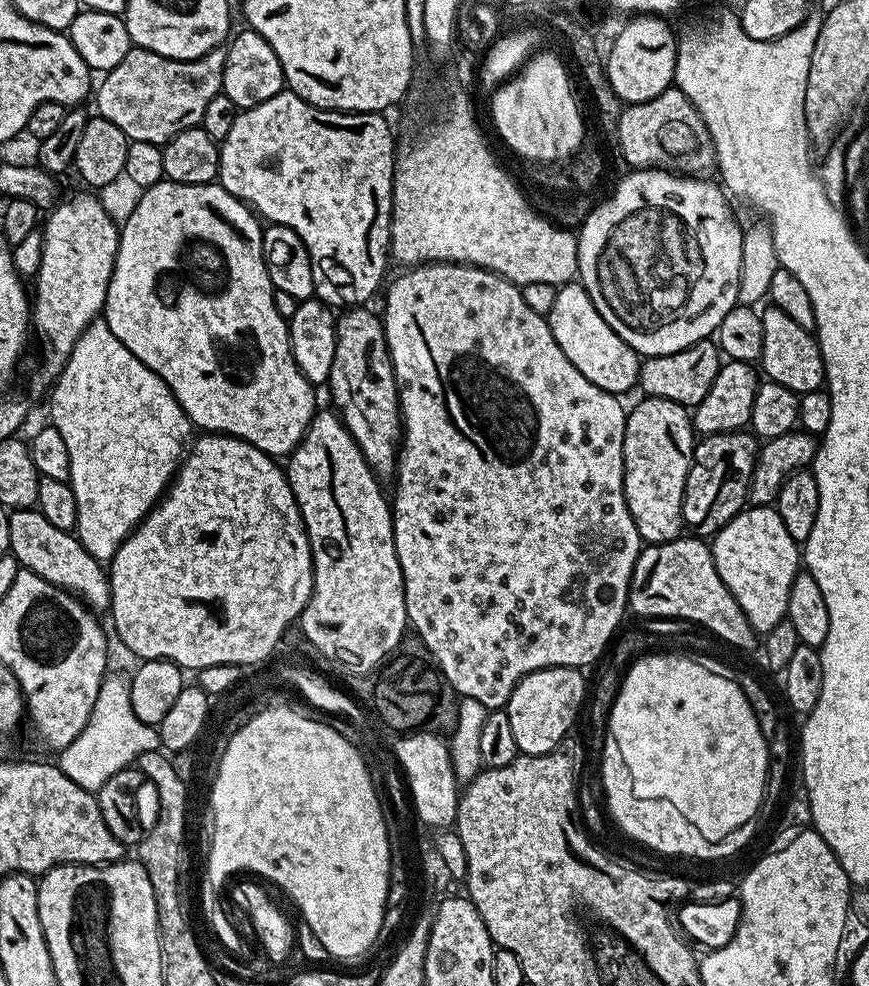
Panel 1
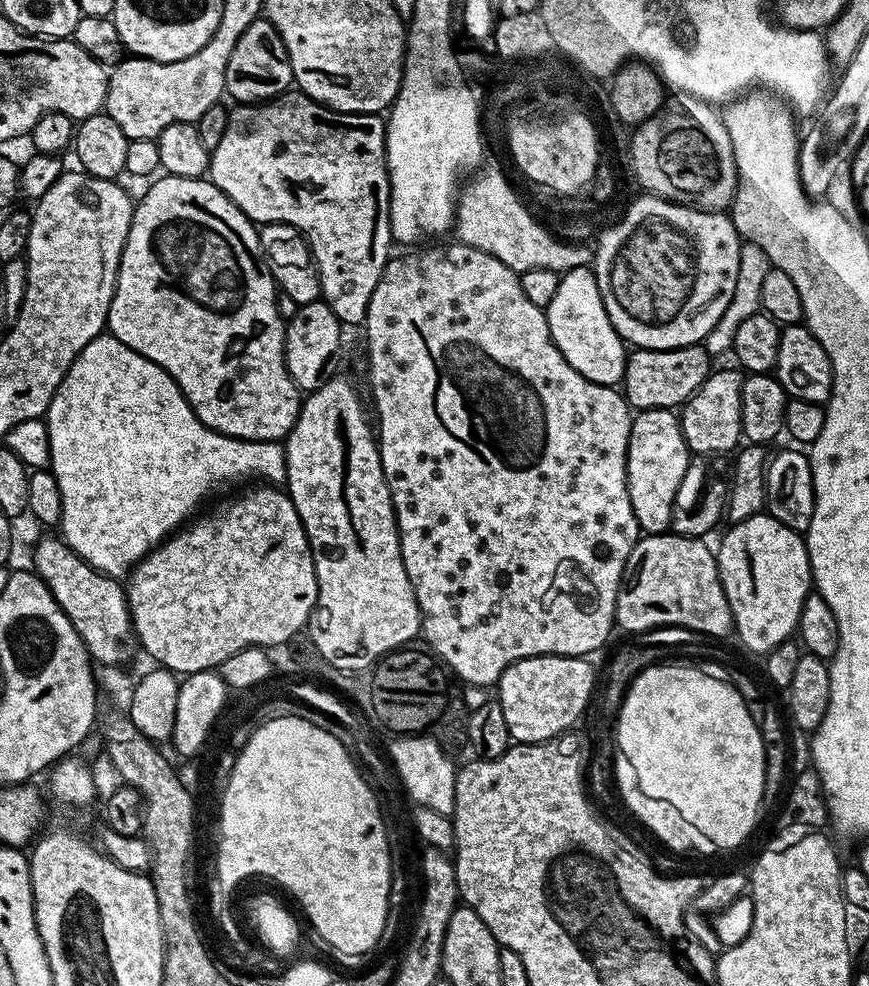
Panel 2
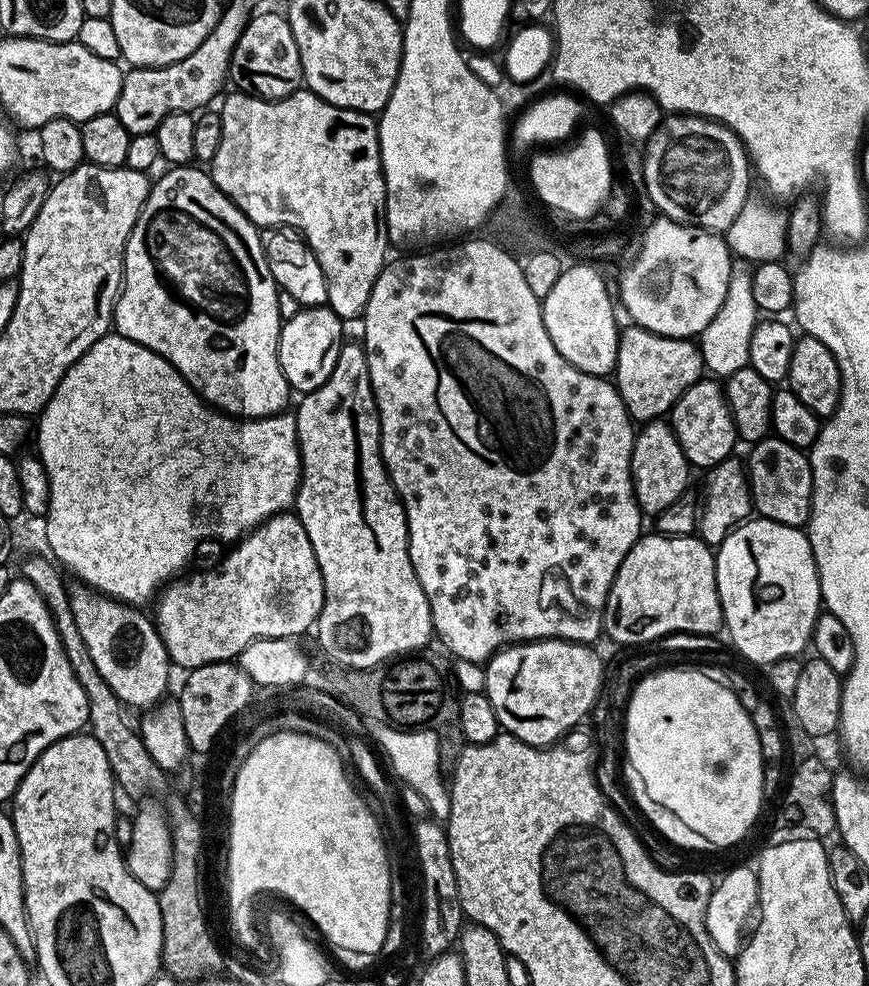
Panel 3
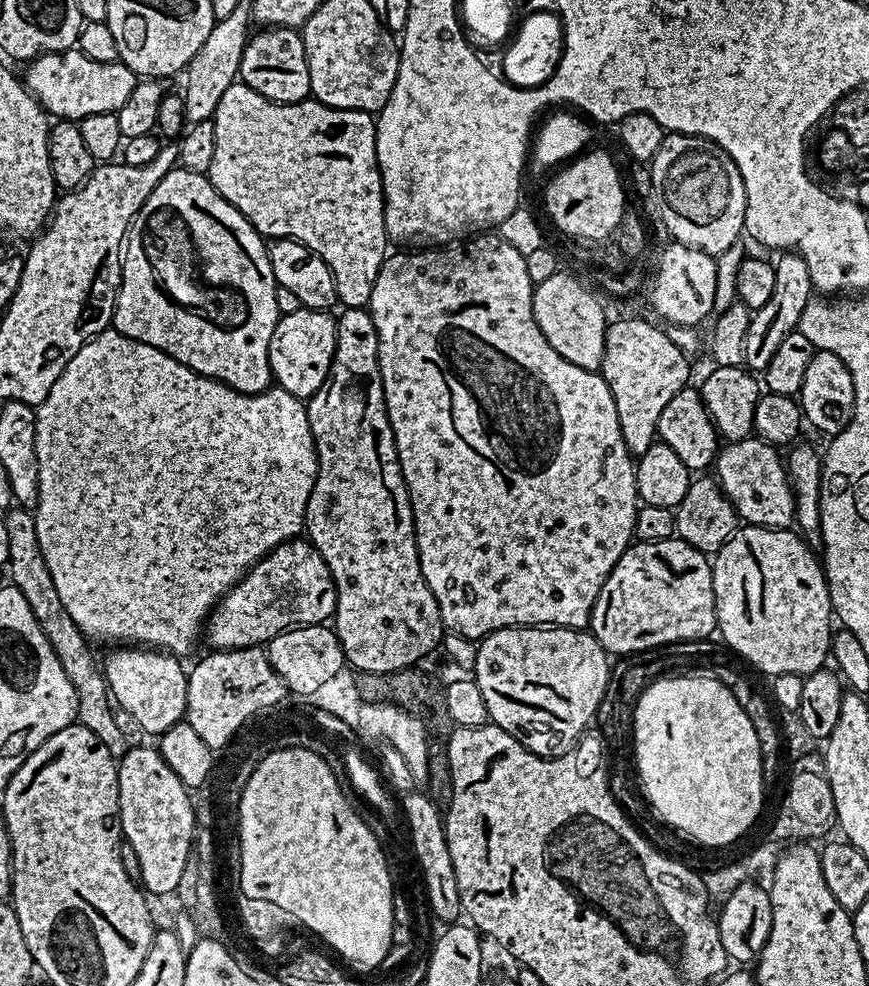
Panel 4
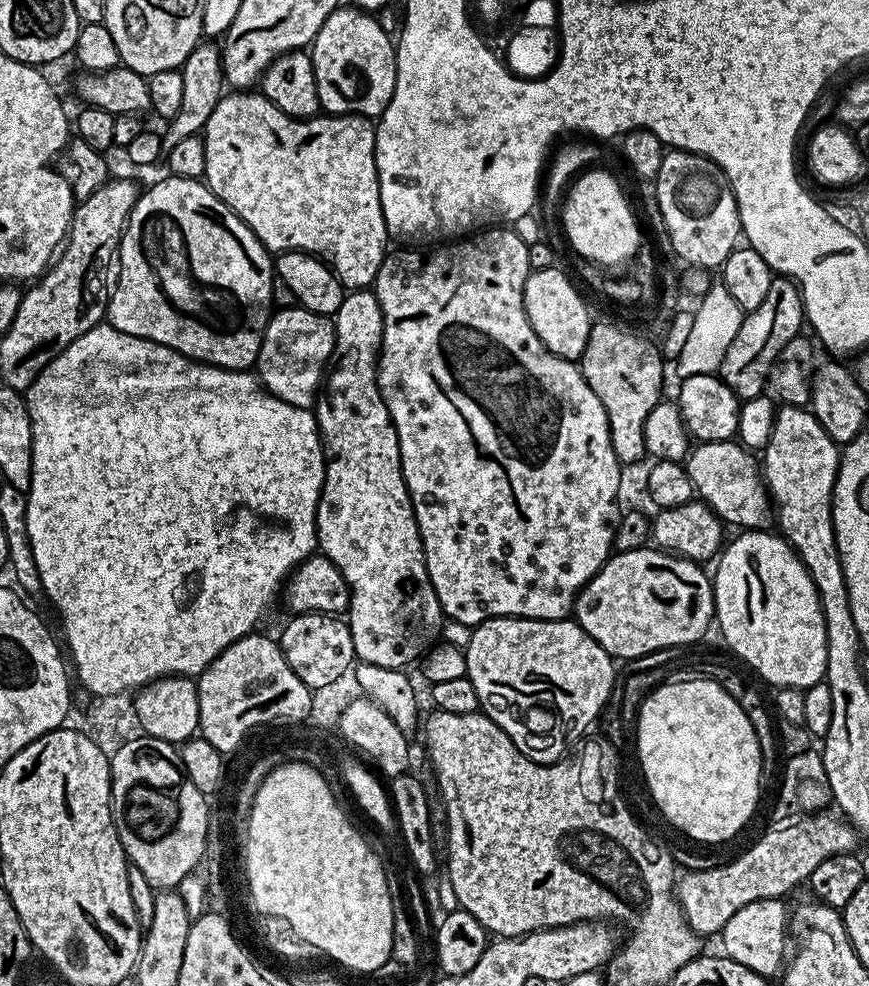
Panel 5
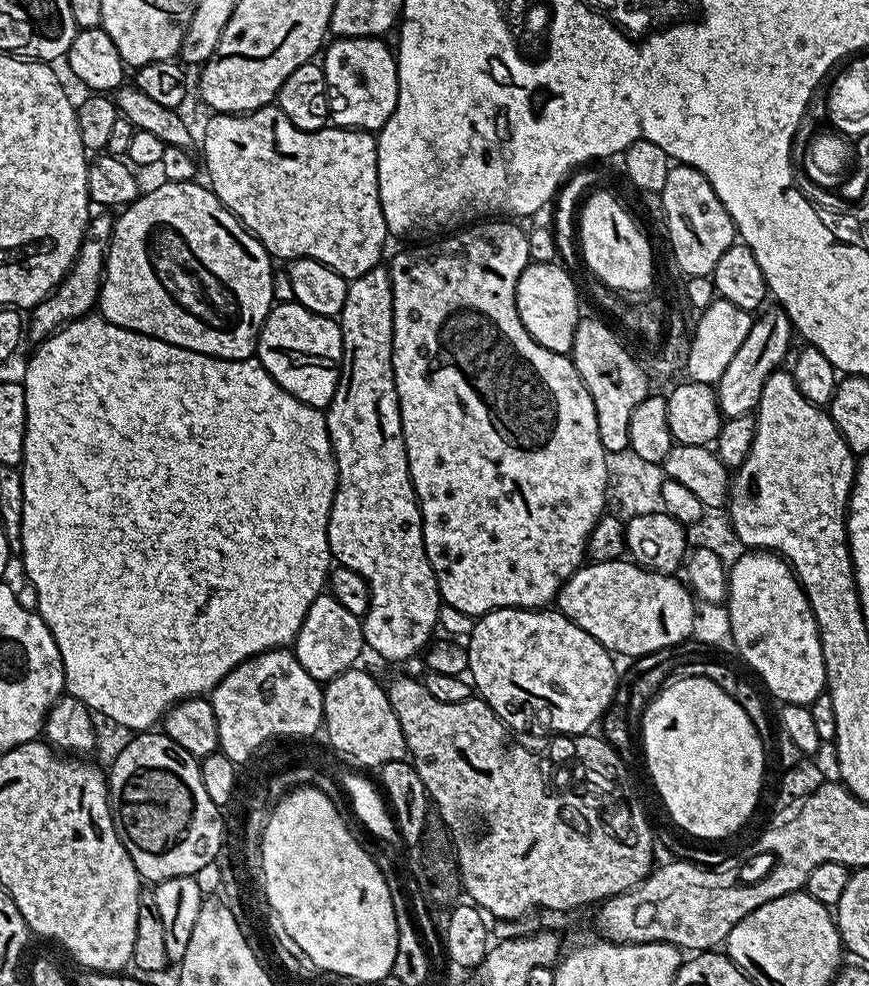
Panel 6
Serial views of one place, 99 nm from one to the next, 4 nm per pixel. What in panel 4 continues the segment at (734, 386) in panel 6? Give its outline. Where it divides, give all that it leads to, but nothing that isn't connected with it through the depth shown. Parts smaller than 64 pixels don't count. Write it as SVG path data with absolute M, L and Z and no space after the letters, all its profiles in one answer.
M788 250L779 256L782 257L775 261L774 291L770 294L766 306L753 311L747 330L744 361L745 365L754 372L762 372L786 334L799 327L801 316L814 292L809 267L800 254L794 250Z

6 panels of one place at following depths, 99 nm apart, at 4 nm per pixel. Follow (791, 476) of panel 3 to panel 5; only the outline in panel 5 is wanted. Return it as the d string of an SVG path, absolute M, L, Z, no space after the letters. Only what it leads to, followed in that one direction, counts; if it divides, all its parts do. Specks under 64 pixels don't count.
M735 439L726 441L706 441L697 443L689 451L686 467L695 495L708 504L724 521L725 525L737 524L740 530L764 530L774 520L774 505L768 494L768 486L764 483L761 465L749 449L741 446Z

